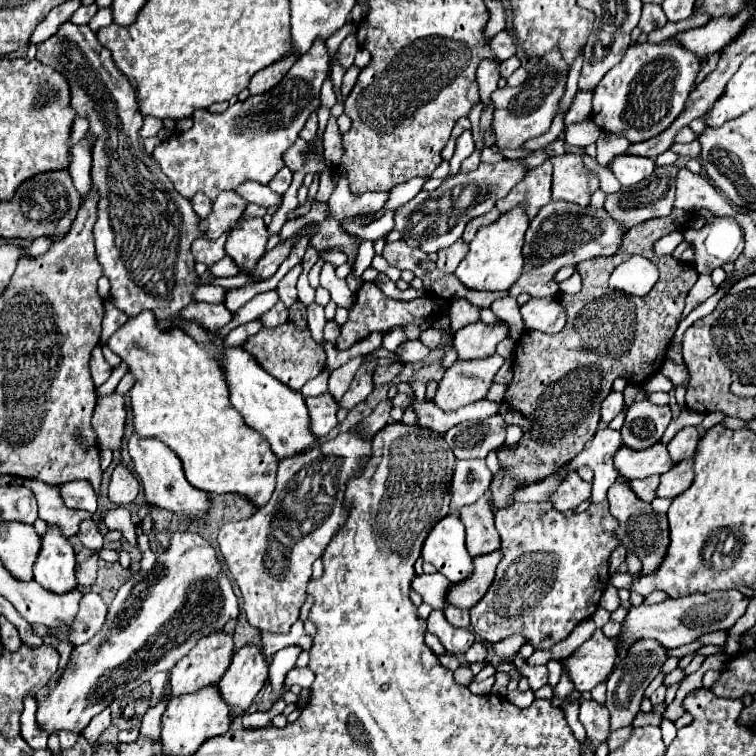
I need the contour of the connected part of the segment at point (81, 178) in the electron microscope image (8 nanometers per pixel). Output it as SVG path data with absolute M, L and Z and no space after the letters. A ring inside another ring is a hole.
M86 135L80 143L72 147L72 163L70 163L70 177L74 185L78 187L78 193L84 197L92 185L90 179L90 167L92 167L92 145L94 145L94 135Z

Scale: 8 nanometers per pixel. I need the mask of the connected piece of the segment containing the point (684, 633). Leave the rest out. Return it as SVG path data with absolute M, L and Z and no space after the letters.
M712 591L712 593L692 593L680 599L666 599L656 605L638 605L628 611L626 621L622 623L622 633L616 641L636 641L642 637L650 637L660 641L666 649L674 649L686 643L692 643L702 633L712 633L720 629L730 629L746 611L748 599L736 591Z

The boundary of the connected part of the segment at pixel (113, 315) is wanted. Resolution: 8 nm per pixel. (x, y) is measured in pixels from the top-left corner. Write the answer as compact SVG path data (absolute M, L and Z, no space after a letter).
M107 301L104 304L104 323L102 323L102 341L100 341L100 345L104 345L108 339L110 339L110 335L116 331L116 329L120 329L130 317L128 315L124 315L118 307L115 307L112 302Z

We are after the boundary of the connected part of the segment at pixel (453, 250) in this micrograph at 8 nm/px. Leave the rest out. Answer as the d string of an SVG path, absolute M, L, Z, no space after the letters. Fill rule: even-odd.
M458 239L452 247L446 247L446 249L442 249L442 251L438 253L436 267L438 267L440 271L444 271L444 273L454 273L466 253L468 253L468 243L464 243L462 239Z

